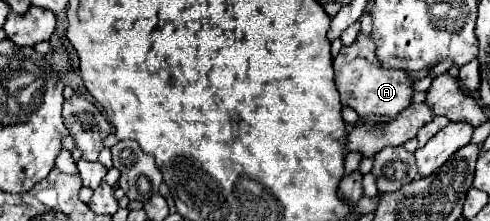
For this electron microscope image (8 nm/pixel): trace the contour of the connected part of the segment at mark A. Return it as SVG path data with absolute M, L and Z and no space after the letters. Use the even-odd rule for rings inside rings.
M359 35L353 45L341 47L339 55L333 59L333 69L335 69L335 83L341 95L341 103L355 109L359 115L375 113L375 115L395 117L411 103L413 91L411 91L411 81L407 79L407 73L381 69L375 57L375 47L371 37Z

